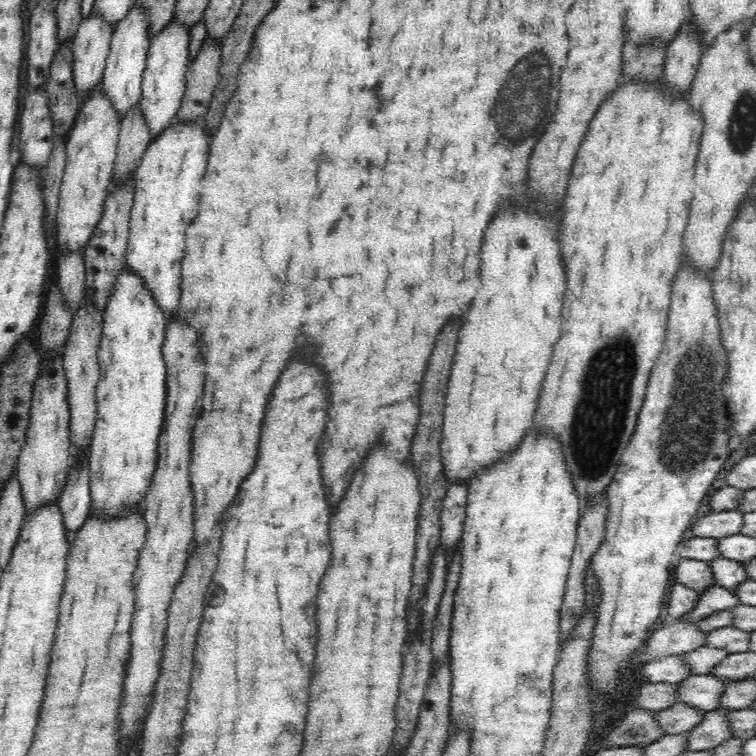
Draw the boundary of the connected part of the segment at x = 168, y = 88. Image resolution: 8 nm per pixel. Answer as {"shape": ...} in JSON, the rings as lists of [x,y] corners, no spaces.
{"shape":[[[173,16],[164,30],[160,30],[152,38],[147,54],[147,63],[143,76],[142,98],[140,109],[144,121],[148,125],[151,141],[157,141],[172,124],[176,114],[180,111],[186,87],[186,71],[190,64],[188,56],[188,42],[190,33]]]}

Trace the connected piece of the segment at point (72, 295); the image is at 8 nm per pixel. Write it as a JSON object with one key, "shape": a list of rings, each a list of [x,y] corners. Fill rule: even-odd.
{"shape":[[[78,250],[76,254],[64,254],[58,258],[56,265],[59,289],[72,317],[78,312],[85,296],[86,267],[83,254],[84,250]]]}

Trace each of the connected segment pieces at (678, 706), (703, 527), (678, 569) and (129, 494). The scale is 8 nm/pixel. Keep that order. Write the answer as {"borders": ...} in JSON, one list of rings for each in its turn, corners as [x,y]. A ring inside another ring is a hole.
{"borders":[[[[680,700],[656,712],[656,719],[664,734],[688,733],[704,720],[704,716],[706,716],[704,711],[695,709]]],[[[740,510],[711,511],[694,522],[694,526],[690,528],[690,536],[718,539],[738,534],[744,524],[742,514]]],[[[684,558],[675,567],[674,574],[676,582],[700,594],[715,586],[715,579],[708,562]]],[[[124,264],[124,270],[120,270],[120,274],[116,276],[116,282],[114,282],[112,292],[110,292],[110,298],[108,298],[108,306],[106,306],[106,310],[103,312],[102,334],[97,355],[98,362],[100,363],[100,378],[95,390],[97,398],[97,418],[92,442],[90,442],[91,448],[89,450],[88,462],[91,494],[89,512],[92,517],[95,517],[95,520],[102,520],[104,522],[120,520],[121,518],[132,516],[134,512],[142,512],[141,503],[145,500],[150,485],[153,482],[153,476],[157,472],[158,442],[160,441],[160,436],[162,434],[162,426],[165,424],[166,363],[164,362],[161,349],[165,339],[167,325],[167,318],[163,316],[162,312],[159,312],[159,306],[155,304],[151,292],[143,284],[143,281],[139,280],[139,277],[135,276],[135,273],[131,272],[131,270],[126,267],[126,264]]]]}

